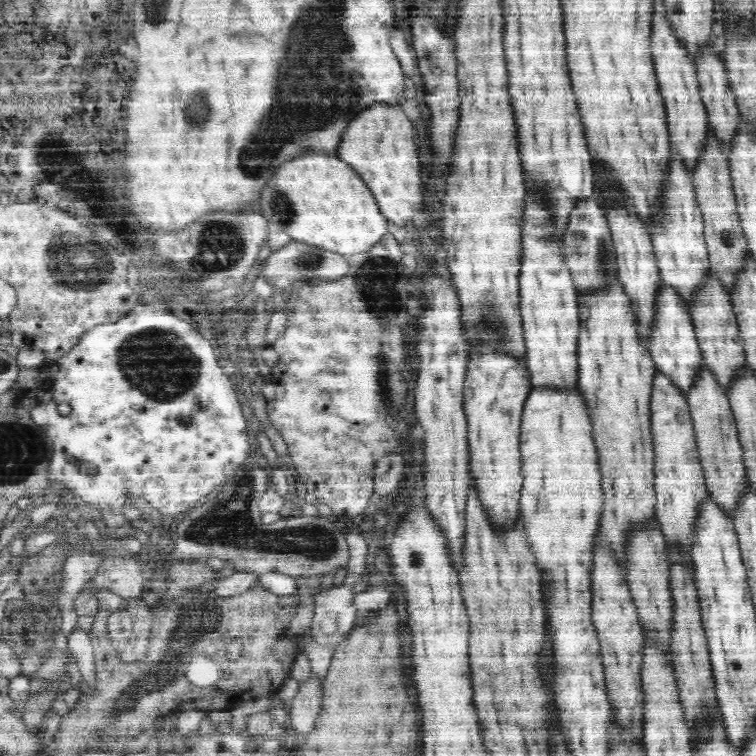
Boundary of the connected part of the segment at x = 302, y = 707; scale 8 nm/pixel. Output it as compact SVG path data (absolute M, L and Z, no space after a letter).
M312 672L309 681L300 684L298 692L290 706L287 707L290 724L300 739L314 728L314 722L316 722L321 709L322 695L323 685Z

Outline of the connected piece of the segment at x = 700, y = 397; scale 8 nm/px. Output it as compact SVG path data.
M702 362L702 370L694 379L694 388L690 388L687 404L693 420L694 434L697 442L697 451L705 475L706 486L710 497L718 507L726 511L728 517L737 507L740 497L750 487L746 479L745 465L743 464L743 450L739 441L737 424L733 415L727 392L718 385L716 377Z

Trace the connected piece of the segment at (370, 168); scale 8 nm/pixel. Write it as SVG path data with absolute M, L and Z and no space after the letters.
M368 106L360 118L348 126L336 154L344 158L364 178L388 221L404 227L422 208L422 182L418 150L414 146L414 123L398 106Z

